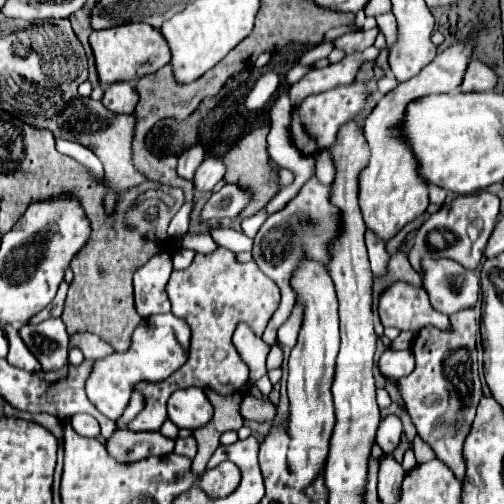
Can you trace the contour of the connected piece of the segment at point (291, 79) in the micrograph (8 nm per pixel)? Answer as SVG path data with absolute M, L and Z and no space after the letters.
M297 64L297 66L293 66L293 68L287 72L285 82L287 82L287 84L295 84L295 82L301 80L309 70L311 70L311 66L301 66L301 64Z

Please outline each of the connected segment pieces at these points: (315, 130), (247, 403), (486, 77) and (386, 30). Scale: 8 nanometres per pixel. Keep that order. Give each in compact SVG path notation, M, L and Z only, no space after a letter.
M363 82L349 84L349 86L337 86L333 90L307 96L291 112L291 124L289 124L291 144L299 152L303 152L307 156L313 156L319 148L327 148L327 146L333 144L335 134L337 134L341 124L357 118L363 110L365 110L365 114L369 114L373 110L373 106L375 106L375 100L371 98L371 90Z
M247 394L241 402L241 414L245 420L271 420L275 416L275 406L267 400L267 398L253 398L251 394Z
M471 60L467 64L465 76L459 88L461 92L481 92L481 90L491 90L495 82L497 82L497 76L489 66L485 66L479 60Z
M392 12L376 17L377 25L383 32L388 47L392 46L396 42L396 31L393 29L397 28L397 22L395 20L396 18Z

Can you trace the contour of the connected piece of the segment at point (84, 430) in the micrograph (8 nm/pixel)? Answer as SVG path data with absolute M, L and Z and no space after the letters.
M75 414L75 416L71 418L71 426L73 426L75 432L81 434L81 436L91 436L91 438L99 436L99 424L97 424L97 420L95 420L93 416L89 416L89 414Z

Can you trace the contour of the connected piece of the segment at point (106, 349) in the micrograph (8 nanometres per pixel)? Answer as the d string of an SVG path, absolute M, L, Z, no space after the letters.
M89 332L69 336L68 350L70 351L72 348L79 348L87 360L109 356L109 352L113 352L113 348L109 344L105 344L99 336L89 334Z

